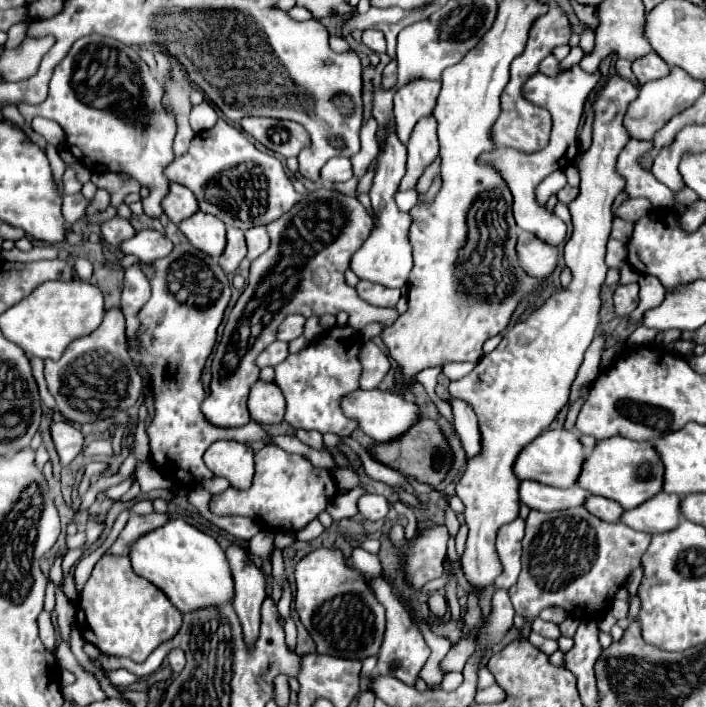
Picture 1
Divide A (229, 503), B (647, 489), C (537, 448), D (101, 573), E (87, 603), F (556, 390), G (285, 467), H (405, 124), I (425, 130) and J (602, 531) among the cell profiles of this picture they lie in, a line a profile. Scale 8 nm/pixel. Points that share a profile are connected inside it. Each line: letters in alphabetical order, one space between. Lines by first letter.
A G
B
C
D E
F
H
I
J

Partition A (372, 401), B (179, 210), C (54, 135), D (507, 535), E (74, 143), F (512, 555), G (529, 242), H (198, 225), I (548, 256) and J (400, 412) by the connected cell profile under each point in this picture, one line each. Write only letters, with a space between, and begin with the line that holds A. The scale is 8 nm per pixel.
A J
B
C
D F
E
G I
H

